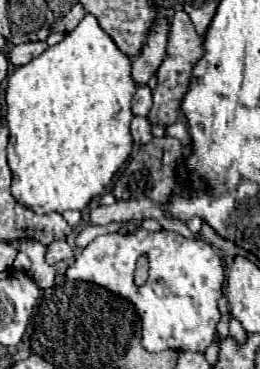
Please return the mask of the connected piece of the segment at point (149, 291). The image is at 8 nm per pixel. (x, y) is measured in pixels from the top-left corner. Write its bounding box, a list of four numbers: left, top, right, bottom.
[65,228,225,352]

